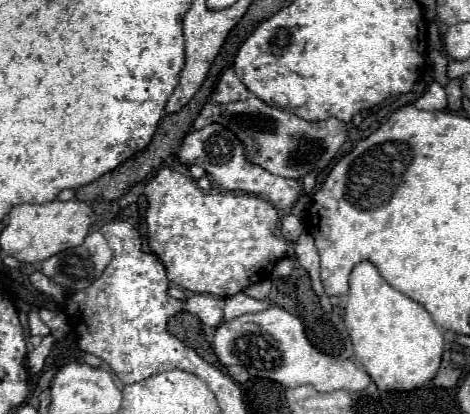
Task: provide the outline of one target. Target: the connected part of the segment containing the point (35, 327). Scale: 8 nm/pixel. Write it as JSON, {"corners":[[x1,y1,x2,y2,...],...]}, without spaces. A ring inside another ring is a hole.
{"corners":[[29,312,29,314,27,314,27,320,29,320,29,332,31,332,31,334,39,334,39,336,51,334,51,330,39,320,39,314,37,314,37,312]]}

